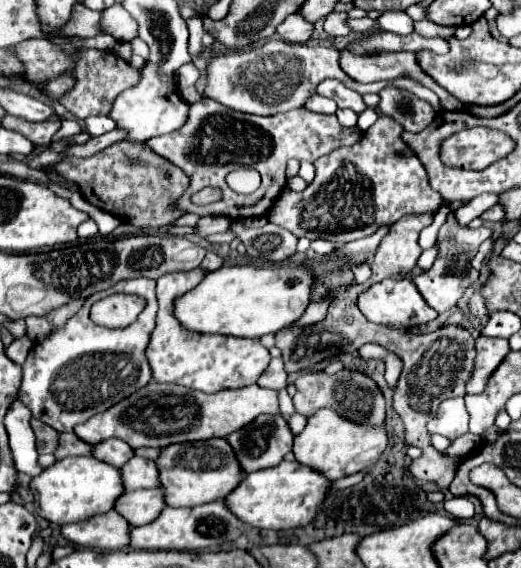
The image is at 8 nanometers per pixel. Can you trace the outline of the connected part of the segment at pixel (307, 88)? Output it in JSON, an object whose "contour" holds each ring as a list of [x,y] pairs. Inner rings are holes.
{"contour":[[[269,39],[263,47],[251,49],[251,51],[233,51],[215,57],[207,67],[207,89],[205,95],[223,103],[225,107],[231,107],[233,111],[249,113],[249,115],[277,115],[287,113],[291,109],[303,107],[305,99],[309,99],[315,93],[317,83],[321,79],[341,79],[347,87],[353,87],[359,93],[379,93],[385,87],[397,87],[403,91],[409,91],[417,95],[419,99],[425,99],[431,103],[431,107],[439,113],[443,111],[439,97],[423,87],[421,83],[397,77],[393,81],[375,81],[375,83],[359,83],[353,81],[349,75],[343,73],[339,67],[339,51],[327,49],[327,47],[313,47],[313,45],[293,45],[281,39]]]}

